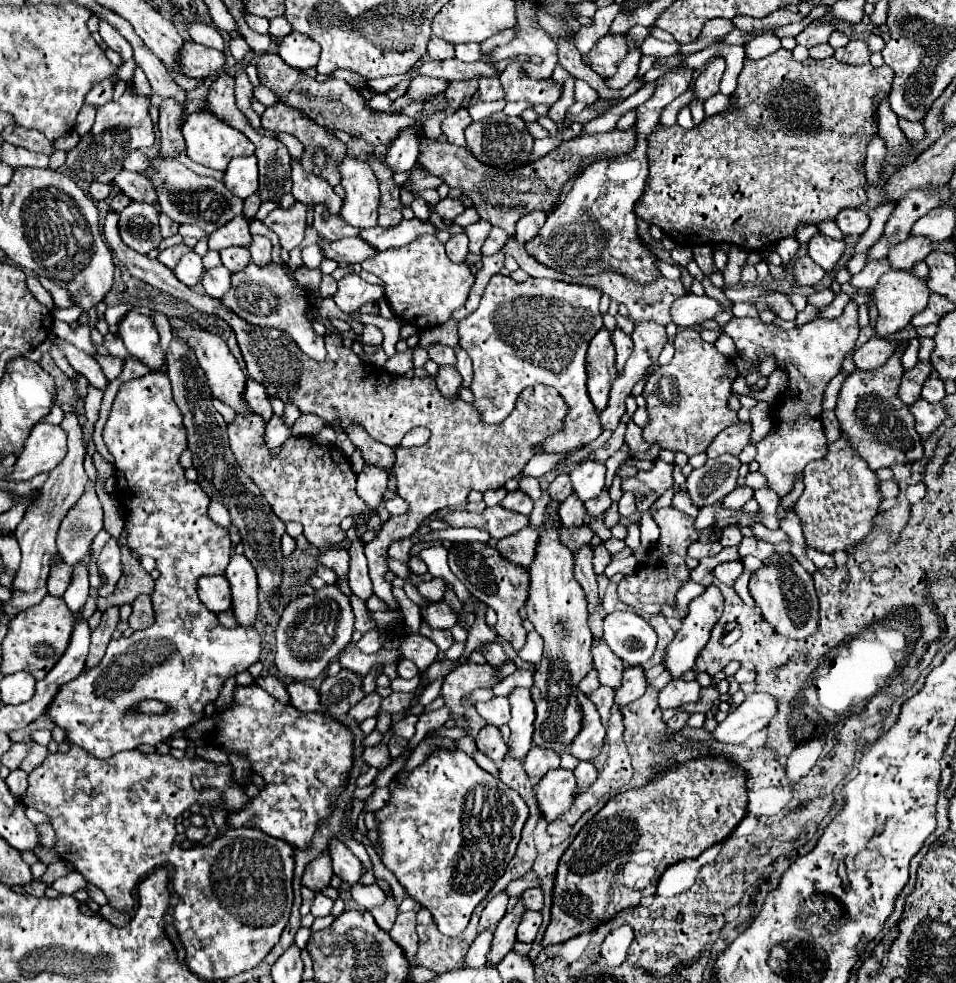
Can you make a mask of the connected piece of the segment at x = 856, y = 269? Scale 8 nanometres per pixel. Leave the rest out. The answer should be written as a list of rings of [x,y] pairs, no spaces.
[[[867,252],[856,254],[847,264],[848,271],[855,275],[859,273],[867,263]]]

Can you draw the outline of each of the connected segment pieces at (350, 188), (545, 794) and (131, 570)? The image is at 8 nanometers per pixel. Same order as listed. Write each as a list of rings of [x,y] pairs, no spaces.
[[[345,158],[341,164],[341,184],[345,188],[345,200],[341,208],[341,218],[355,228],[377,226],[379,210],[379,180],[371,166],[363,160]]]
[[[551,770],[547,776],[539,780],[535,786],[535,800],[541,816],[547,822],[553,822],[567,808],[571,808],[575,800],[575,776],[571,770]]]
[[[123,548],[123,576],[119,580],[119,586],[115,588],[115,592],[109,596],[111,604],[133,604],[137,596],[147,594],[151,596],[155,588],[155,582],[151,578],[151,574],[147,574],[141,566],[141,562],[133,556],[131,550]]]

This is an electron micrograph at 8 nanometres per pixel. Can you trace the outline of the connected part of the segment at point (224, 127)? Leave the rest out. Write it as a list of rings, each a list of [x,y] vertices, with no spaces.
[[[199,110],[199,112],[189,114],[185,118],[185,122],[181,124],[181,132],[183,132],[185,144],[187,144],[187,156],[193,162],[203,164],[203,166],[213,168],[213,170],[219,170],[219,172],[225,172],[231,158],[235,158],[235,156],[251,156],[253,150],[255,150],[251,140],[243,132],[231,128],[229,124],[225,124],[223,120],[219,120],[217,116],[213,116],[207,110]]]

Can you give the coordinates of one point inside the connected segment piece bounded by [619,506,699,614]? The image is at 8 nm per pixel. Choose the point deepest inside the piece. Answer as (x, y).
(657, 580)

